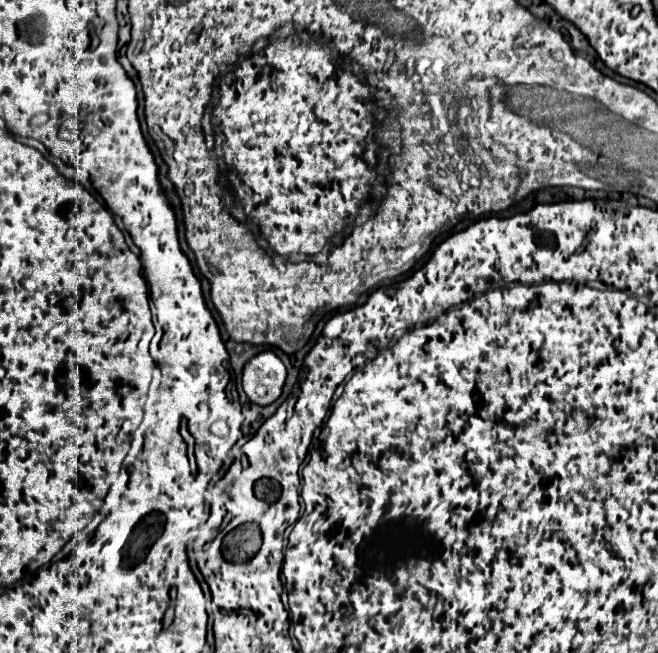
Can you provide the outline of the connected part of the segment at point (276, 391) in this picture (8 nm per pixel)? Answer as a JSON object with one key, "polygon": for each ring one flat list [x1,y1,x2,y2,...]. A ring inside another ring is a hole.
{"polygon":[[264,351,264,353,252,357,244,365,243,395,256,405,262,405,262,407,270,405,280,397,284,381,286,381,284,363,272,351]]}

